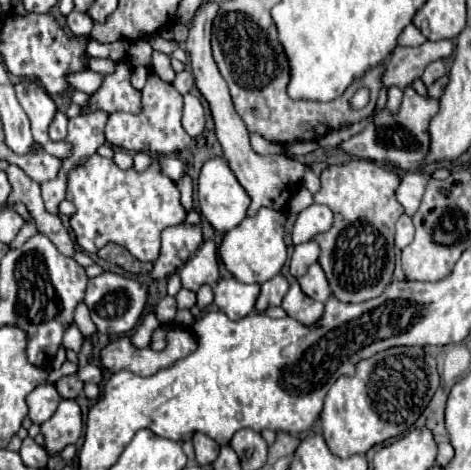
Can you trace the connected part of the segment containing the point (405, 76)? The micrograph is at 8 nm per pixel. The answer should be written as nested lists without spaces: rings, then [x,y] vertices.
[[[427,41],[421,47],[397,47],[385,63],[381,83],[385,89],[409,87],[419,79],[425,67],[435,59],[445,59],[453,53],[453,41]]]

